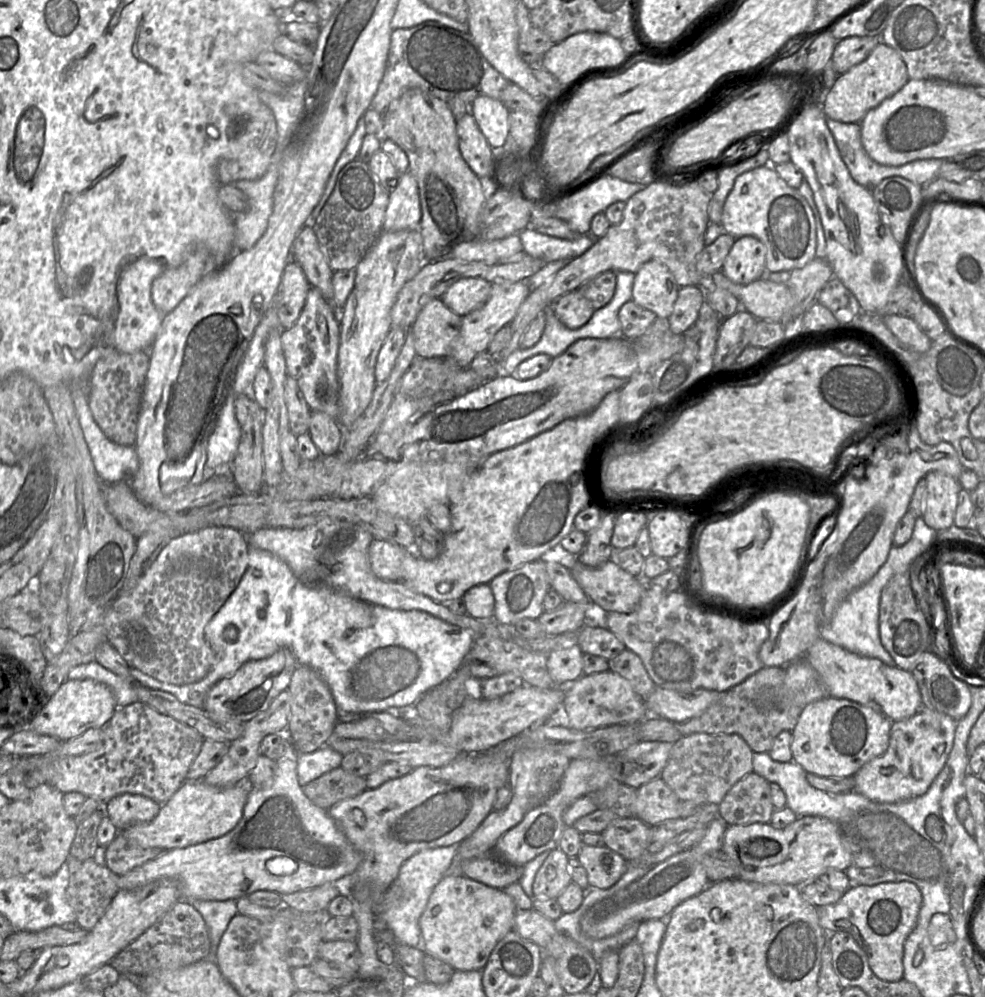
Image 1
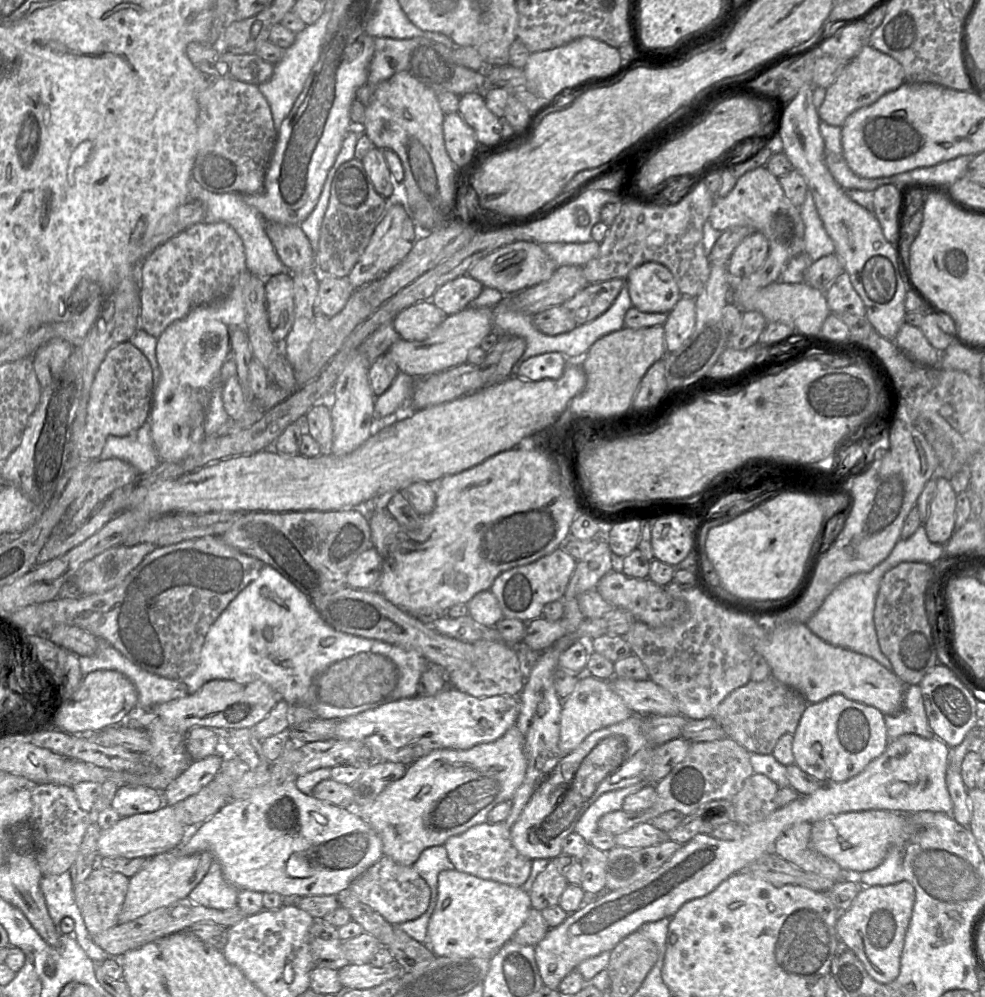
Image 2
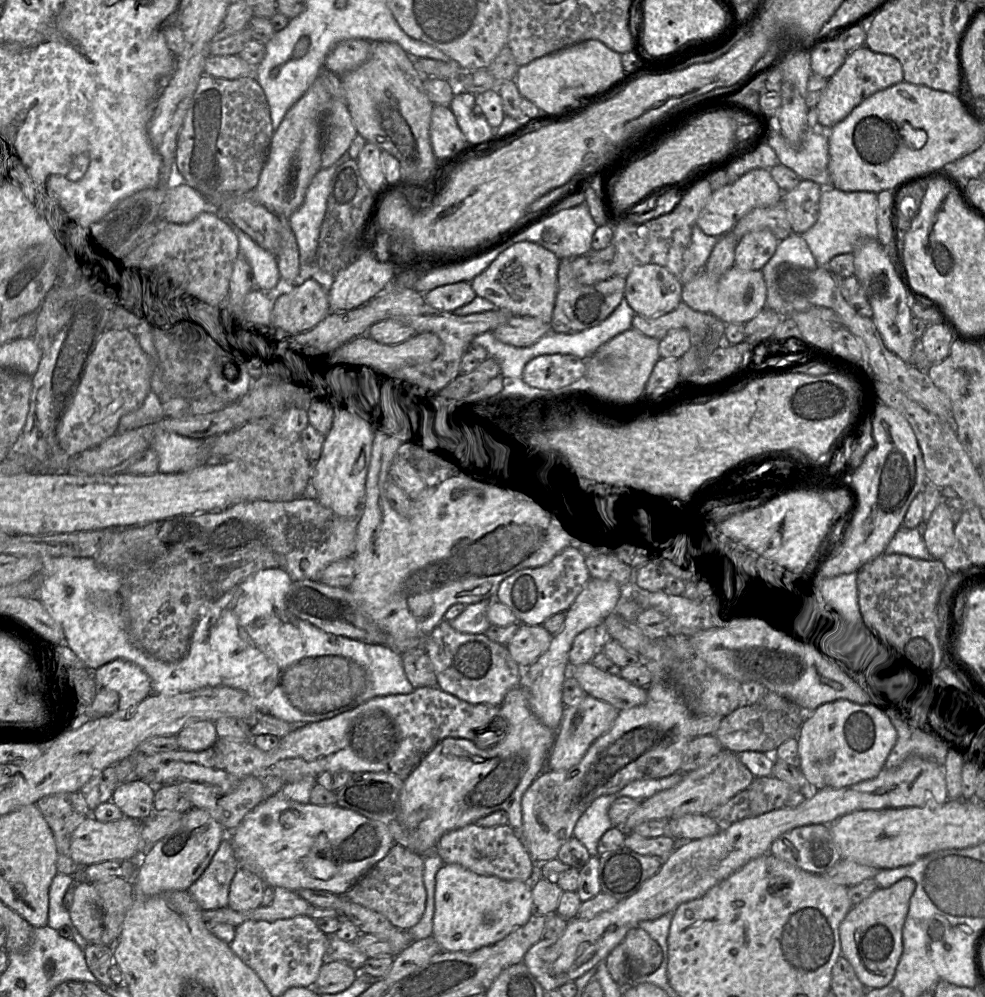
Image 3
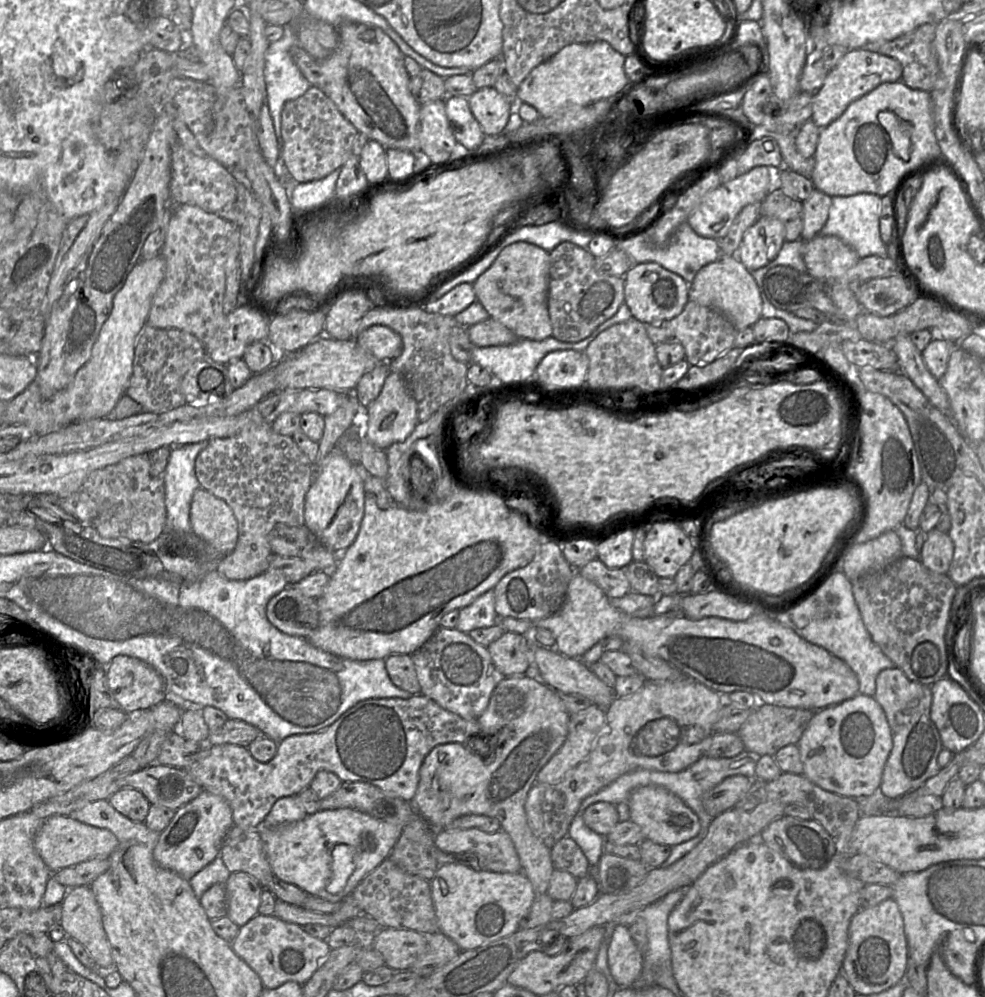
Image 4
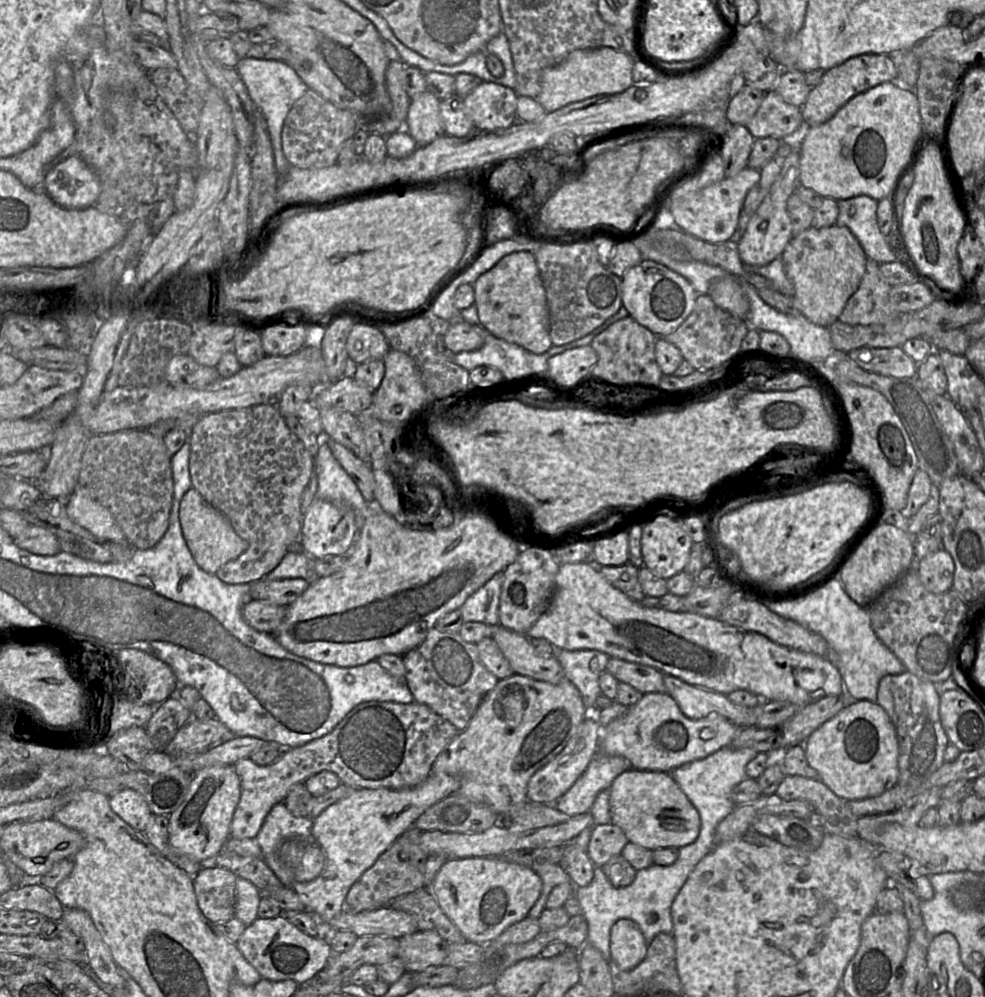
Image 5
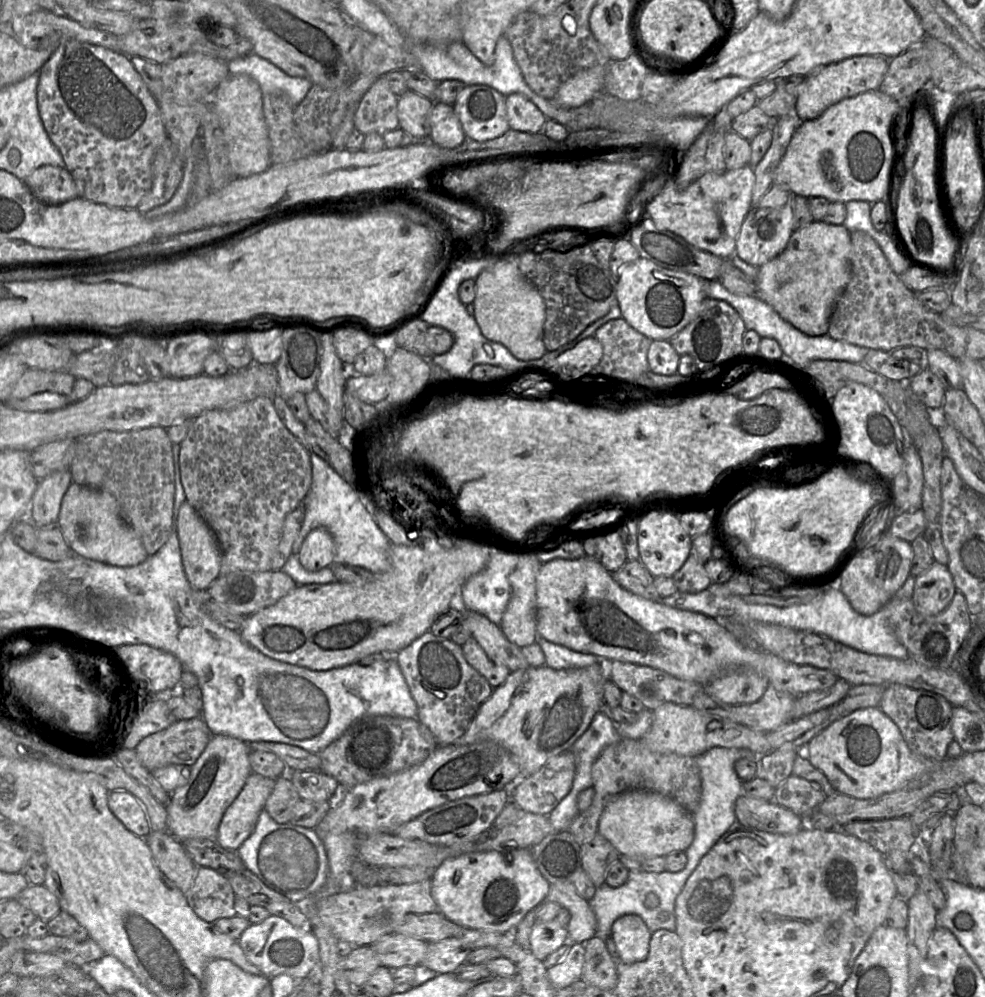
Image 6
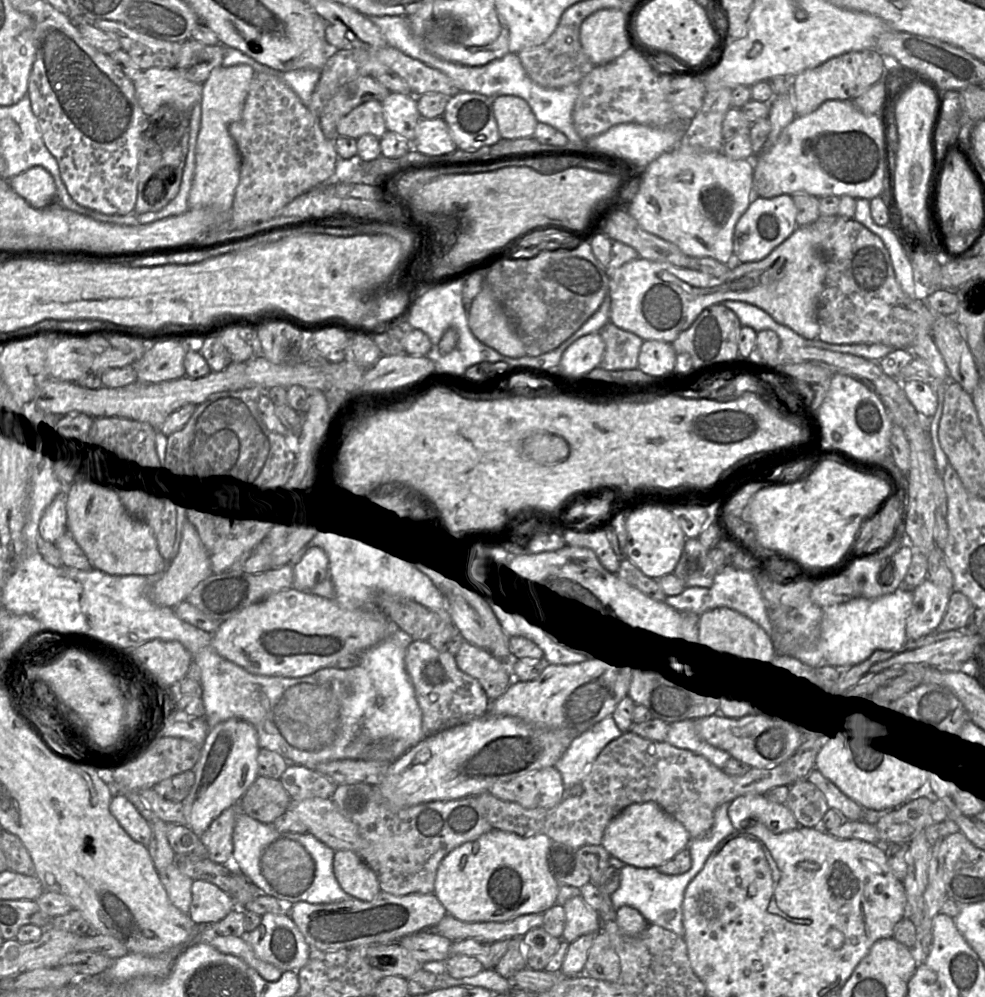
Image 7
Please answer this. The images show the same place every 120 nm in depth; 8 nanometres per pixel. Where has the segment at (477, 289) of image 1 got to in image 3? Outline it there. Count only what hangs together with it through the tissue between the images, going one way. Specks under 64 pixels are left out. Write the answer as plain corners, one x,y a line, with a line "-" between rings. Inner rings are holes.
464,281
436,287
424,295
432,307
445,312
453,312
477,296
471,284

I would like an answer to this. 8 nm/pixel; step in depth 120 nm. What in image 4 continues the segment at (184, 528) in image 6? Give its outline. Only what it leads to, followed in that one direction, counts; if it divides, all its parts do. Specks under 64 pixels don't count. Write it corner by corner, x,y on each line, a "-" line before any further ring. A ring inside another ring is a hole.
203,487
193,494
190,524
192,531
218,553
218,558
230,554
237,545
238,524
232,509

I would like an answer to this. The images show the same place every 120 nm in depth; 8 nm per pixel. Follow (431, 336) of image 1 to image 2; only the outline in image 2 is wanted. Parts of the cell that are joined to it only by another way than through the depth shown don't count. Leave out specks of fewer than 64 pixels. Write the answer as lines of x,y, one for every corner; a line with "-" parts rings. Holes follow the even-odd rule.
430,300
410,306
393,319
394,328
400,339
422,341
444,321
447,315

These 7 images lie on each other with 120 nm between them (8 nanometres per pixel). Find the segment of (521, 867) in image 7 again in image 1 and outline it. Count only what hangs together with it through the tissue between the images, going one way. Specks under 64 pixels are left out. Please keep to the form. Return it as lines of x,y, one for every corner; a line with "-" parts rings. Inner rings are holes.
447,874
435,886
419,920
423,951
448,963
455,970
482,971
496,944
514,930
517,910
514,900
502,889
487,886
462,874

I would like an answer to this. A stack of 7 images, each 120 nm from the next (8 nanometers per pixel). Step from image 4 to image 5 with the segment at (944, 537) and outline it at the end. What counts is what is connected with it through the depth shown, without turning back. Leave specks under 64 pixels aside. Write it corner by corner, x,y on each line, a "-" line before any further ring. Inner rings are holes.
941,548
917,561
914,568
928,591
941,594
953,588
955,564
952,556
945,549

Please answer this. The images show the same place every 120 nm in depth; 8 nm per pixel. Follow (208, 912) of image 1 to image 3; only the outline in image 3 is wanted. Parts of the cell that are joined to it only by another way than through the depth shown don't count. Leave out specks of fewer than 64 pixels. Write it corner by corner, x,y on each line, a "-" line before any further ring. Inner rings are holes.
227,835
208,867
187,891
202,910
227,907
230,884
238,869
230,837

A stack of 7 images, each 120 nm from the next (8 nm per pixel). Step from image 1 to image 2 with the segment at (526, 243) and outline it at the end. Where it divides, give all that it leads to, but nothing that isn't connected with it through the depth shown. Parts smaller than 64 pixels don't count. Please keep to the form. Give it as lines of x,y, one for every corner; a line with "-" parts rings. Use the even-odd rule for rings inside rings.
590,240
585,243
553,242
540,245
557,266
584,266
599,254
599,243

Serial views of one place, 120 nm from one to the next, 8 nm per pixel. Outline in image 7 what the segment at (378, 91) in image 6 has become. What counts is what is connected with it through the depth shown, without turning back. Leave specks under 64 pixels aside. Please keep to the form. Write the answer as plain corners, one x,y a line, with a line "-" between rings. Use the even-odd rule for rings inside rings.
377,100
362,103
344,116
337,126
340,136
355,138
368,133
381,138
387,131
382,102

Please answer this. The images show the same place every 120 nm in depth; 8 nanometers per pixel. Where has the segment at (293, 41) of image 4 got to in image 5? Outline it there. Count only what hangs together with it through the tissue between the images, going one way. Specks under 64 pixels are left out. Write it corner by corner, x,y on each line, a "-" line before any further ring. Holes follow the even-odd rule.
243,58
239,59
237,72
245,84
249,96
263,114
273,146
274,164
278,177
286,175
291,167
282,149
282,128
293,104
309,89
294,69
280,60

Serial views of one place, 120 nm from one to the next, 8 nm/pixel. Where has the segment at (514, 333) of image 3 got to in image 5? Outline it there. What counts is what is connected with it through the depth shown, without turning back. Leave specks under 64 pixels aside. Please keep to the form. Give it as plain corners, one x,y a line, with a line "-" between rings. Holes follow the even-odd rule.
464,320
450,323
451,326
444,335
444,345
454,354
478,350
485,343
489,332
481,325
469,324

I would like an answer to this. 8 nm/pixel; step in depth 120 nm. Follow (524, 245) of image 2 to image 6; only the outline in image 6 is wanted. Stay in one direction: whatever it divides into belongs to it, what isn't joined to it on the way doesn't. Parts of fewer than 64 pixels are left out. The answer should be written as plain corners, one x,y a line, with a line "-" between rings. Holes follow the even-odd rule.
497,261
475,279
474,319
488,340
504,345
521,361
536,360
547,352
543,343
544,300
514,262

